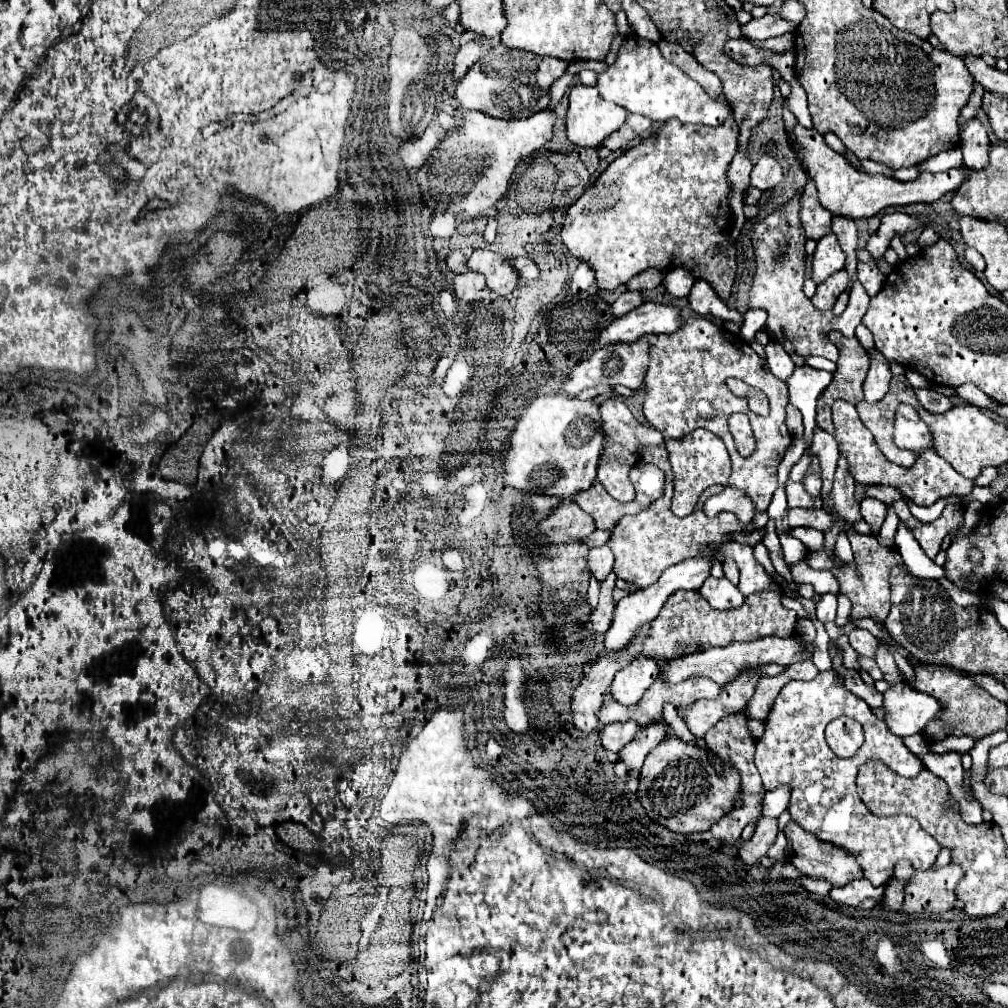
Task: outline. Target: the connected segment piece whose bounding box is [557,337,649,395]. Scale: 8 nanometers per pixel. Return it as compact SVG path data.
M641 337L639 341L627 345L627 343L615 343L615 345L607 345L605 349L597 349L589 359L577 363L569 375L563 379L561 387L557 393L561 395L577 395L583 389L595 387L595 385L625 385L631 389L641 389L643 379L645 379L645 371L649 367L649 343L645 337Z

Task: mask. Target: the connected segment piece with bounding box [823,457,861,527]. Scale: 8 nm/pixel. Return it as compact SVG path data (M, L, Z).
M839 457L835 481L833 481L833 491L827 497L827 501L823 501L823 507L837 511L847 521L849 527L853 525L853 521L861 519L859 503L853 497L853 489L855 489L855 481L847 469L847 461L843 461L843 457Z

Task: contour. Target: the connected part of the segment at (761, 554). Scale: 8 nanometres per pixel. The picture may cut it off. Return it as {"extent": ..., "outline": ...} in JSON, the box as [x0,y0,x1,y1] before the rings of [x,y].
{"extent":[754,543,777,575],"outline":[[[761,543],[754,546],[754,556],[770,575],[777,575],[769,557],[767,548]]]}

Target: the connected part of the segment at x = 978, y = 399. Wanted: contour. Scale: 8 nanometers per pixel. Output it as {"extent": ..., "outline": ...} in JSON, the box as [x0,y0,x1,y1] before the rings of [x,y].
{"extent":[957,383,997,409],"outline":[[[973,383],[959,385],[959,387],[957,387],[957,395],[959,395],[963,401],[973,403],[973,405],[977,405],[977,407],[981,407],[981,409],[995,409],[995,407],[997,407],[997,403],[995,403],[993,399],[989,399],[989,397],[987,397],[979,387],[975,387]]]}

